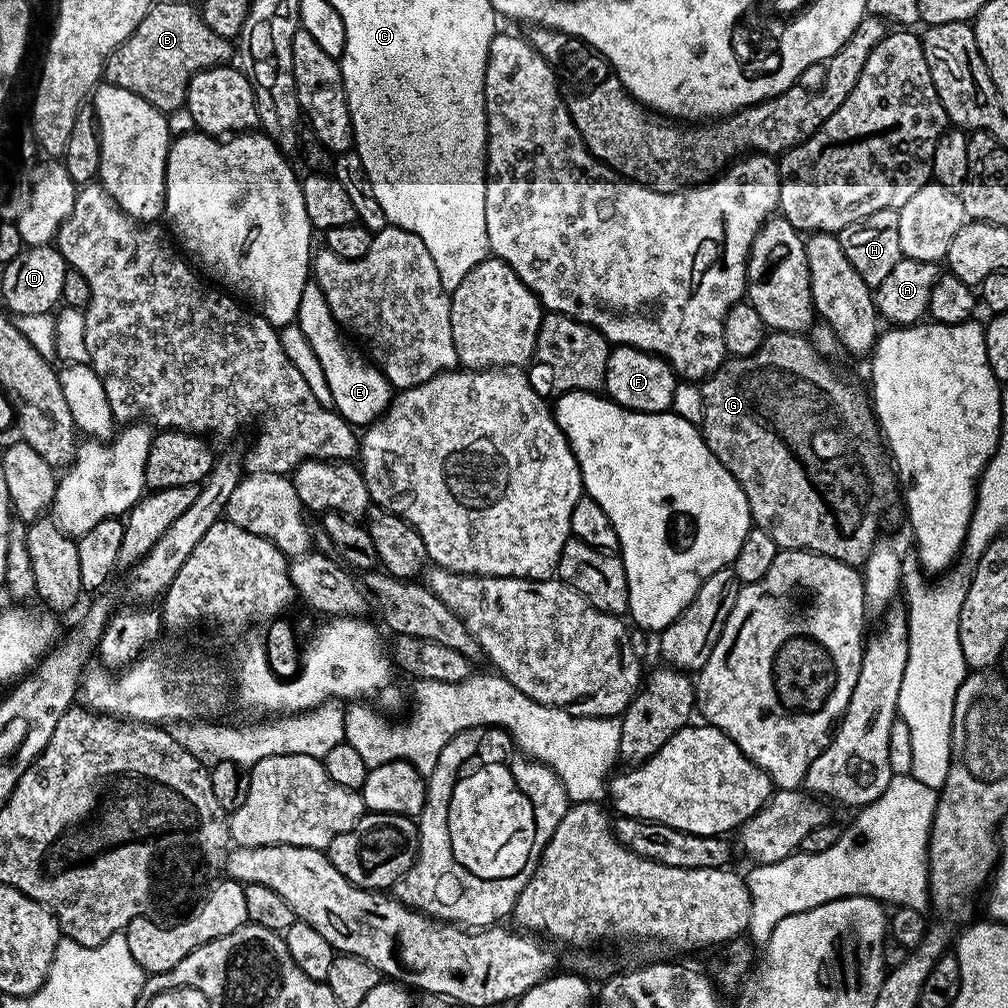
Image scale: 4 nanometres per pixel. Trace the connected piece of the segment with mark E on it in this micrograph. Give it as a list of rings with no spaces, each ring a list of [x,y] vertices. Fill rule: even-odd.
[[[314,282],[307,283],[302,290],[295,323],[306,334],[306,342],[310,342],[318,362],[322,362],[326,386],[330,386],[332,395],[331,407],[353,426],[367,426],[379,420],[392,402],[394,389],[359,347],[351,348],[344,341],[345,333],[333,318],[324,291]]]

